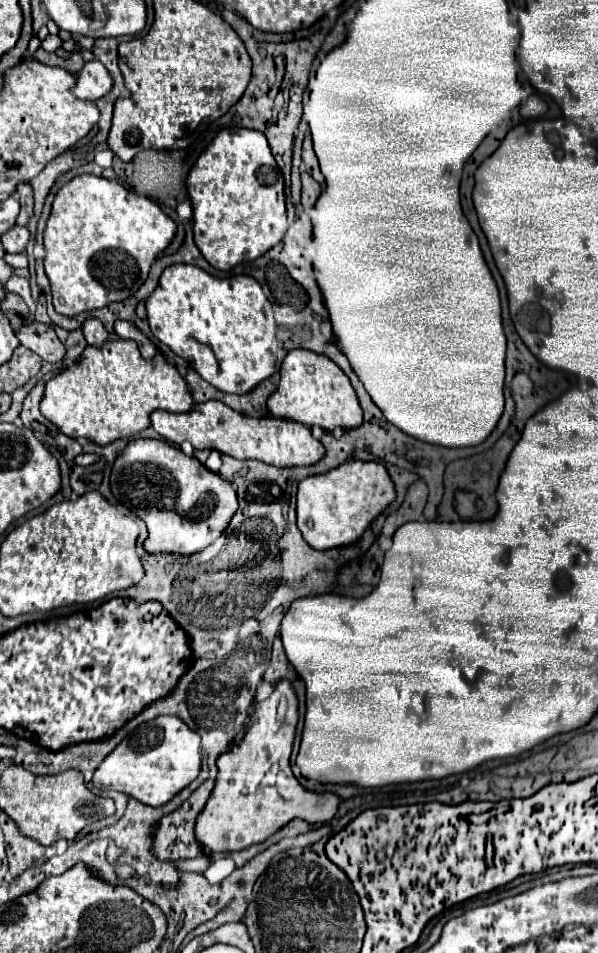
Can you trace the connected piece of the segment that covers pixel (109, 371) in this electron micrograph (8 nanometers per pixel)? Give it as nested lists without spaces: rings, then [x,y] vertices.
[[[116,339],[106,341],[102,347],[86,347],[70,367],[52,377],[44,387],[40,411],[64,435],[72,439],[86,437],[98,445],[108,445],[146,429],[150,425],[150,413],[156,409],[186,413],[192,405],[194,401],[184,377],[162,353],[144,359],[134,341]]]

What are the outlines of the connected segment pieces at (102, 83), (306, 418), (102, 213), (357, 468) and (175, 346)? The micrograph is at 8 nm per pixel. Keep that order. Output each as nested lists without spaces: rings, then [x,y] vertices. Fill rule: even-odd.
[[[86,61],[80,73],[76,75],[76,85],[72,93],[78,99],[100,99],[112,89],[112,77],[100,61]]]
[[[292,349],[280,367],[280,385],[268,397],[268,413],[272,417],[294,419],[308,427],[318,425],[324,431],[332,431],[336,427],[352,429],[362,423],[362,409],[358,405],[356,391],[350,385],[346,373],[328,357],[322,357],[314,351]]]
[[[78,175],[68,181],[54,197],[52,211],[44,229],[44,269],[52,287],[52,303],[60,315],[72,317],[82,311],[106,307],[114,301],[124,301],[146,281],[152,261],[172,241],[176,231],[174,221],[148,197],[126,189],[118,181],[96,175]]]
[[[348,459],[346,463],[338,465],[336,469],[330,469],[324,475],[312,475],[300,481],[298,485],[298,529],[306,543],[318,551],[330,549],[330,547],[342,547],[352,541],[356,541],[372,523],[372,519],[384,511],[394,499],[394,483],[386,471],[386,467],[380,461],[360,461],[360,459]]]
[[[170,265],[164,269],[154,293],[146,299],[146,311],[154,337],[166,343],[178,357],[188,361],[188,365],[198,371],[198,375],[202,375],[210,385],[224,393],[248,393],[276,369],[278,341],[274,313],[260,283],[254,277],[234,275],[228,279],[220,279],[196,265]]]

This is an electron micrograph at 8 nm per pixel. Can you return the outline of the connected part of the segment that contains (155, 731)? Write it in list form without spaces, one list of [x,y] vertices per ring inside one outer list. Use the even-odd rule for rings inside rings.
[[[160,715],[128,737],[124,737],[116,749],[104,757],[102,765],[94,771],[94,785],[98,789],[122,791],[146,805],[158,807],[168,803],[178,791],[190,785],[200,771],[200,737],[180,717]]]

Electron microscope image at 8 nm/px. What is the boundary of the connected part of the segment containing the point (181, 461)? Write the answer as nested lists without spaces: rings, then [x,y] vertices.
[[[132,439],[112,465],[110,487],[114,497],[146,523],[148,537],[144,541],[144,549],[148,551],[170,551],[178,555],[198,553],[220,537],[232,515],[238,511],[236,491],[230,481],[208,471],[196,457],[184,455],[178,447],[162,439]]]

